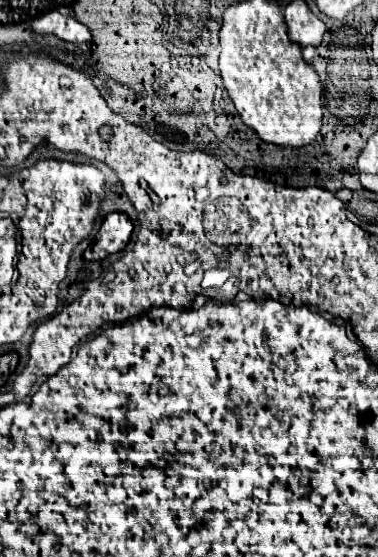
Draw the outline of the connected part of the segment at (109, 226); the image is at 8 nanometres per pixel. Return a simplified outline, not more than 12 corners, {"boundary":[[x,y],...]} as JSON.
{"boundary":[[109,213],[95,235],[95,259],[121,251],[133,225],[125,213]]}

